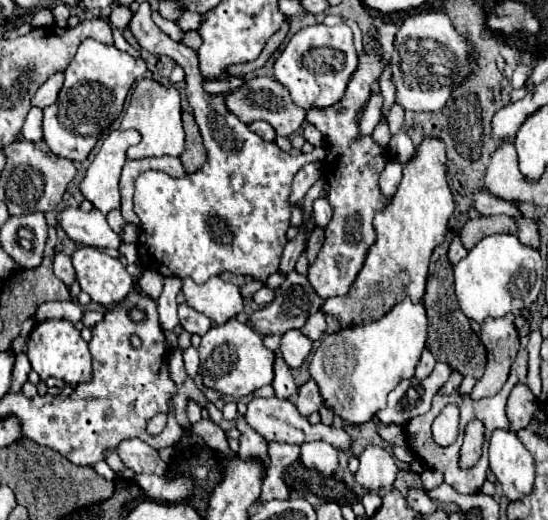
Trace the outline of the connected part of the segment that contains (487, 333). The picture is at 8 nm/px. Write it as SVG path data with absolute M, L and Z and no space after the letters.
M513 315L499 319L485 319L481 323L481 341L487 349L487 367L483 377L471 391L471 399L483 399L495 395L507 381L509 367L519 351L519 335L513 325Z

